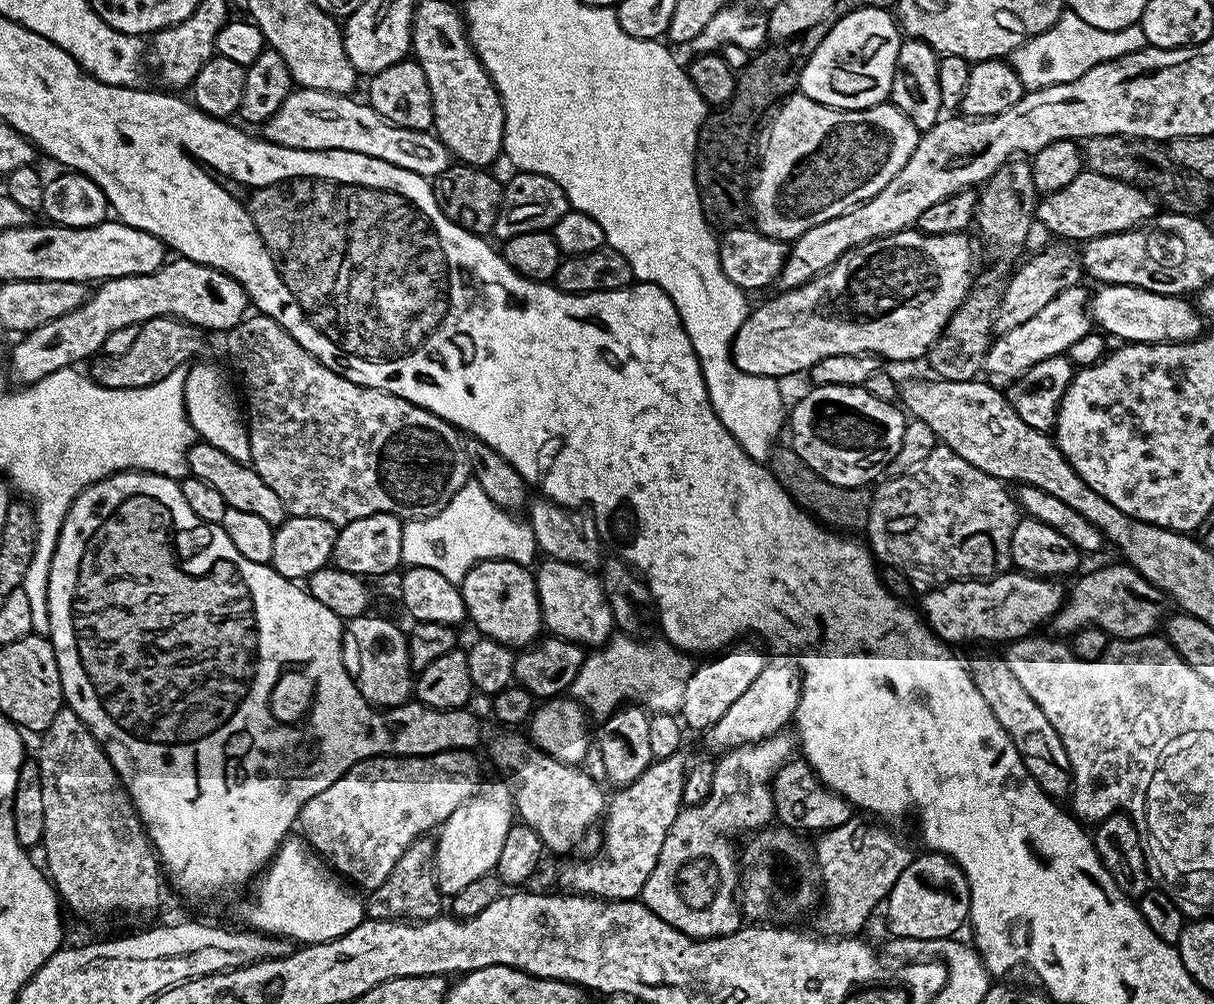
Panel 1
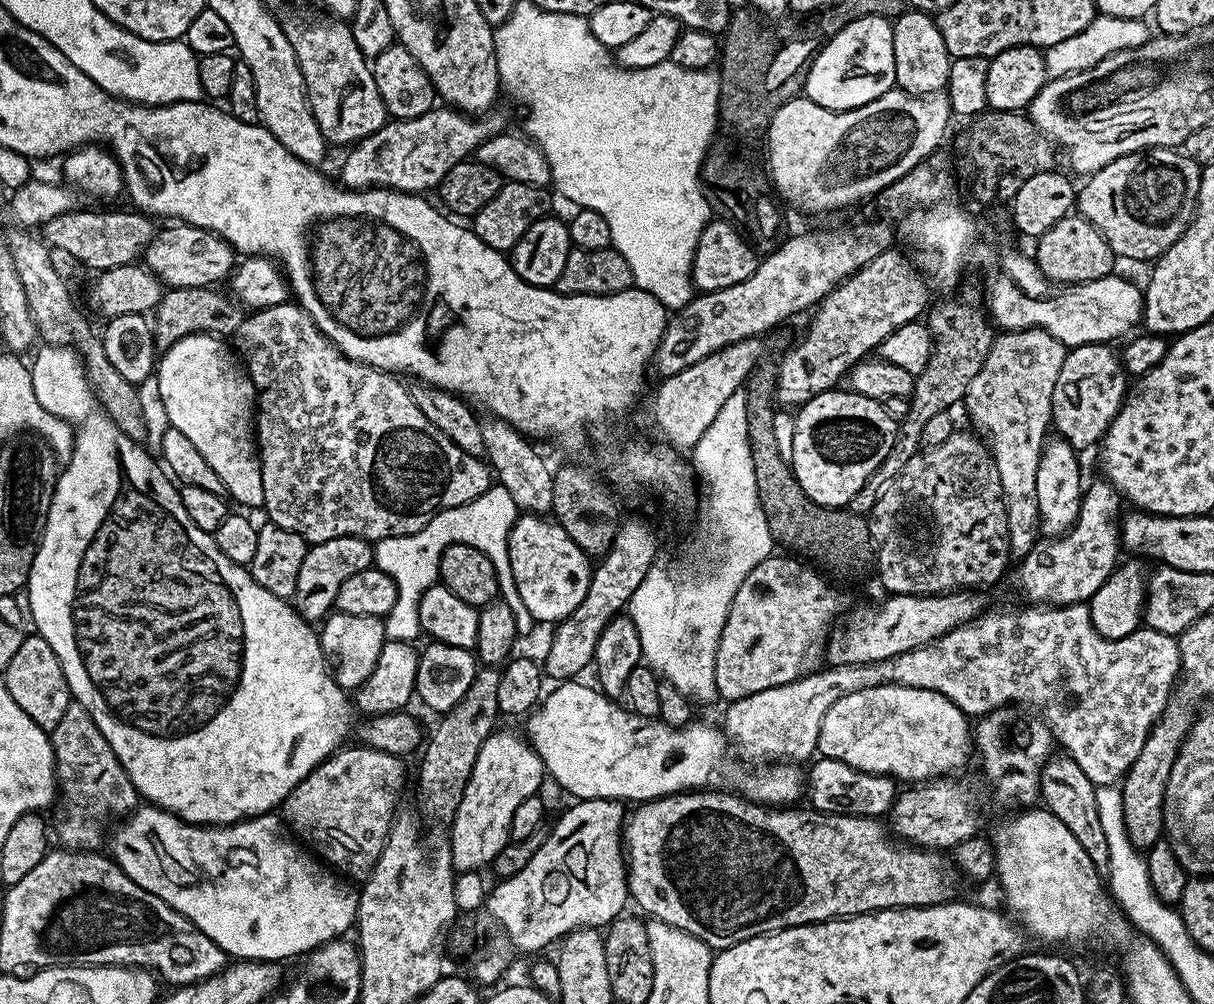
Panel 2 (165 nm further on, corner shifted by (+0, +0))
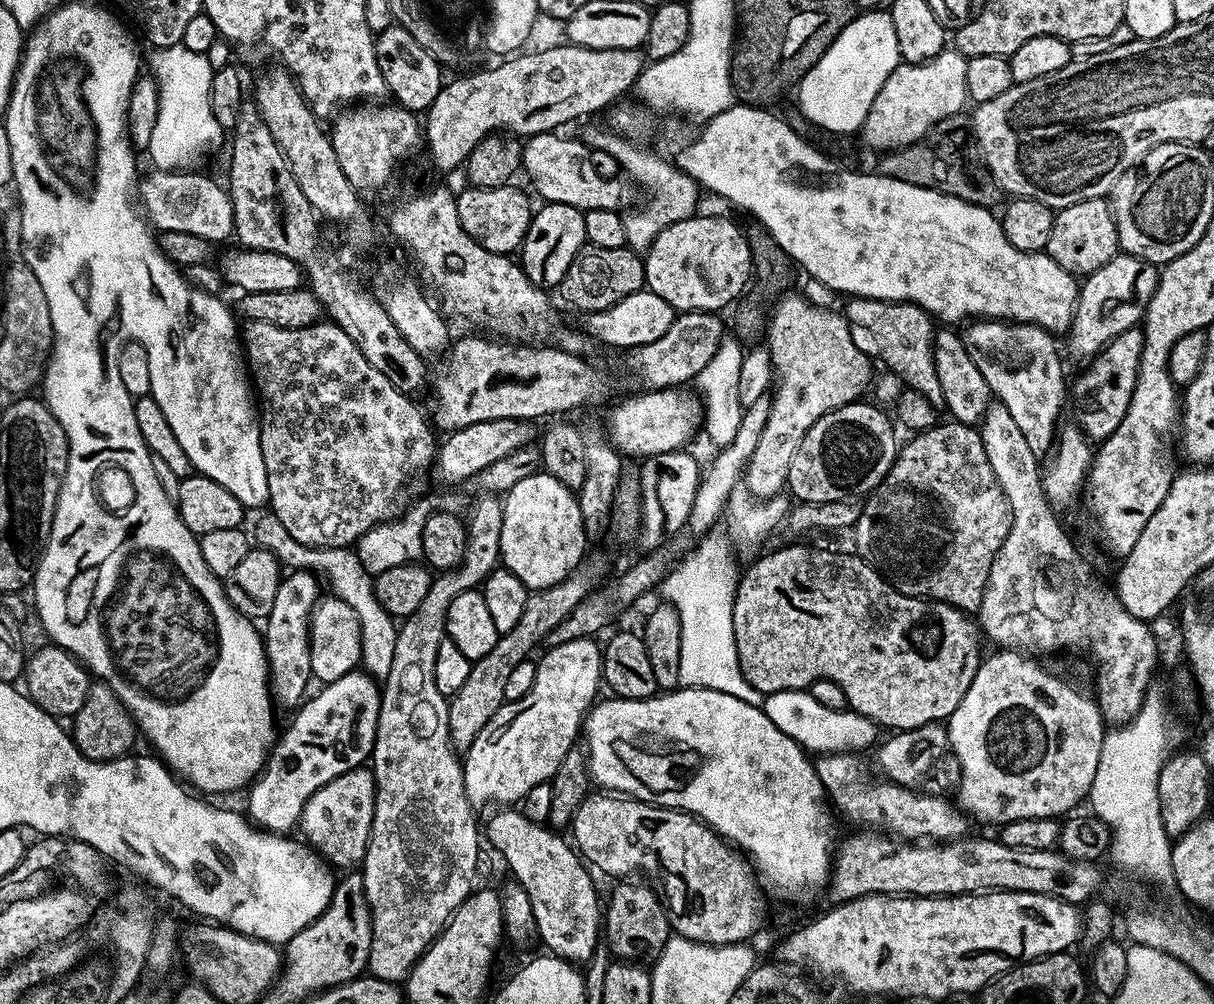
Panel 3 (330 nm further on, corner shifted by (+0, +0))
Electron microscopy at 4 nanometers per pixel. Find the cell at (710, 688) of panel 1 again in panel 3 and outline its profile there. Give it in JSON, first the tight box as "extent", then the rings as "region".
{"extent":[732,542,982,730],"region":[[[792,542],[789,548],[780,548],[777,552],[768,552],[765,556],[760,556],[748,569],[743,569],[742,575],[739,577],[736,585],[736,595],[732,597],[732,621],[734,622],[734,642],[736,643],[736,649],[738,650],[738,662],[740,663],[740,669],[742,674],[746,678],[746,682],[750,682],[750,686],[754,686],[754,690],[763,692],[765,694],[769,692],[778,692],[781,694],[787,694],[789,692],[795,692],[797,690],[808,690],[815,680],[829,680],[832,684],[837,684],[840,687],[842,695],[848,699],[847,707],[853,712],[862,714],[866,718],[870,718],[881,729],[892,728],[888,730],[907,730],[910,728],[921,728],[927,724],[935,724],[937,722],[947,721],[950,714],[954,714],[954,710],[958,706],[958,702],[962,702],[962,698],[966,694],[966,690],[970,690],[970,682],[974,682],[974,674],[980,668],[980,662],[982,659],[982,651],[980,652],[980,640],[982,641],[982,633],[978,627],[977,621],[973,619],[967,612],[962,612],[960,609],[954,607],[953,604],[944,604],[940,600],[925,600],[918,596],[907,596],[902,594],[894,587],[893,584],[889,584],[879,572],[874,571],[861,556],[858,554],[851,554],[847,556],[844,552],[827,552],[824,548],[807,548],[804,542]]]}

